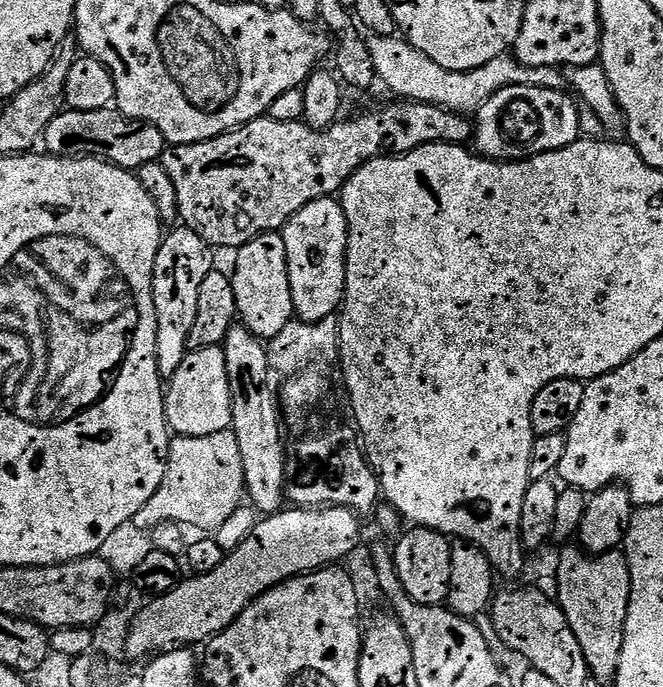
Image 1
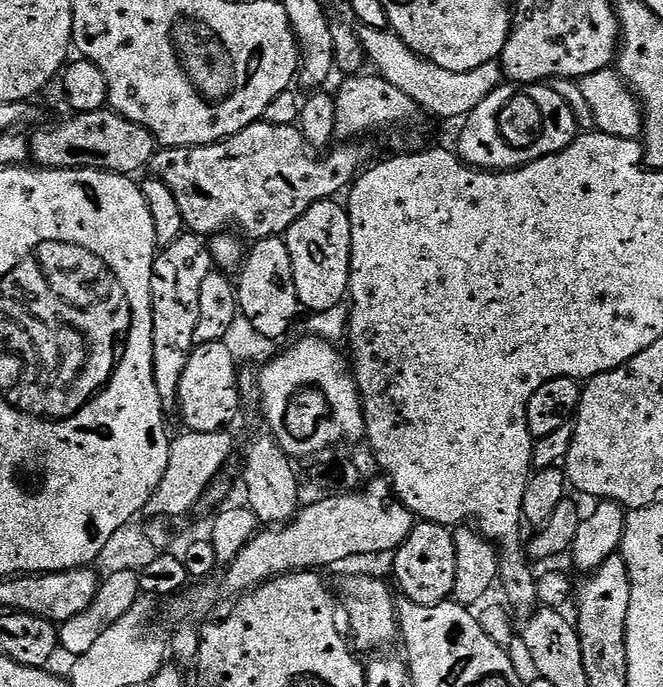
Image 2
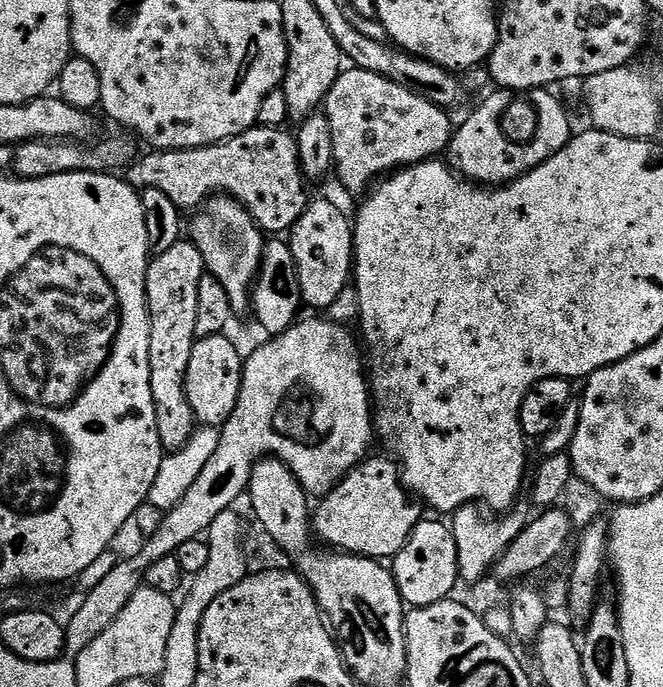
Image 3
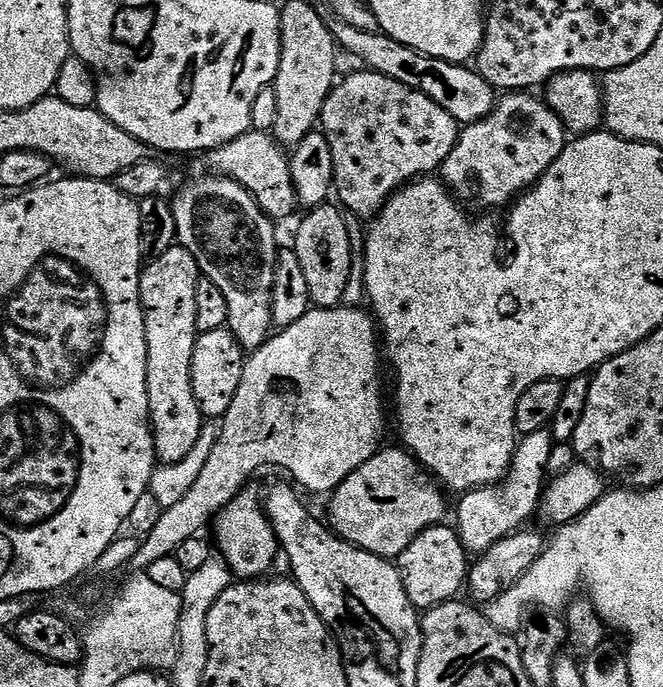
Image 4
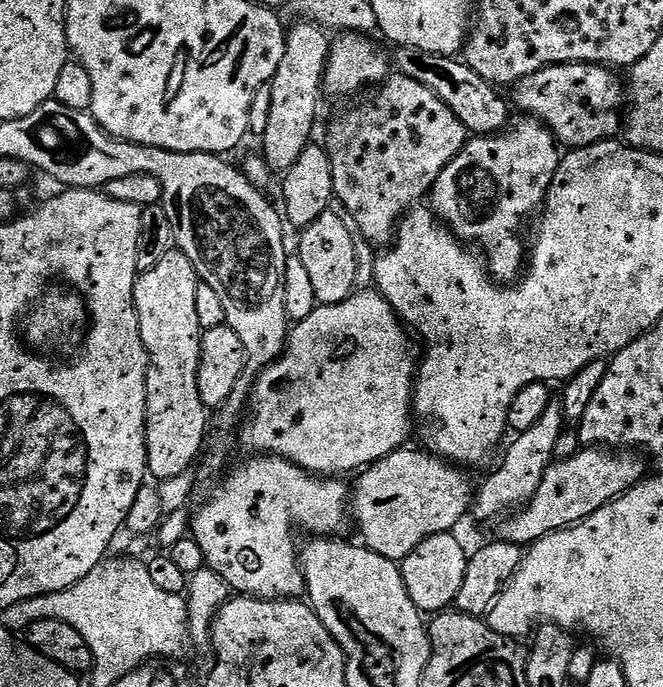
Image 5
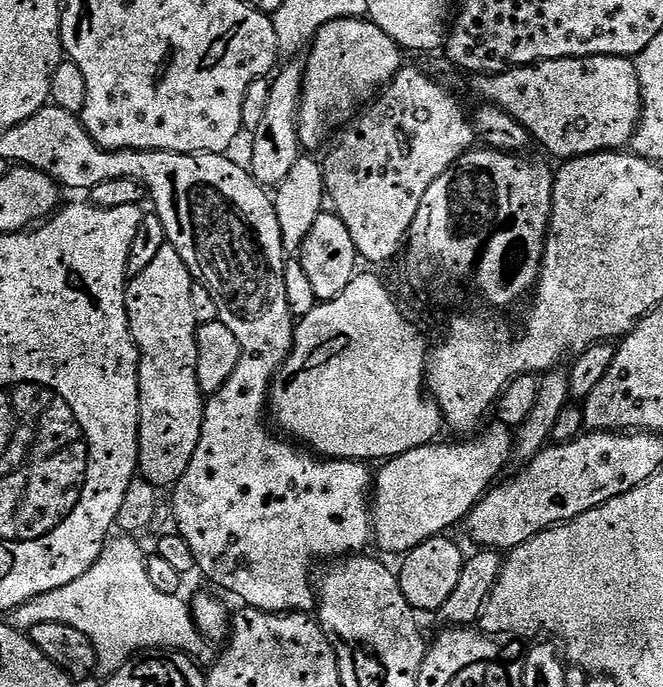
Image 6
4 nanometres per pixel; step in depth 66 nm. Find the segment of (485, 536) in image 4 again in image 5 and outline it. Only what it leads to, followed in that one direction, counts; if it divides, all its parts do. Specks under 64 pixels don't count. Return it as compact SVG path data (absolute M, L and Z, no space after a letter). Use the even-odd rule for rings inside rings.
M553 398L542 413L542 418L530 426L530 430L515 433L511 438L512 445L505 447L504 461L484 480L484 485L474 492L474 503L470 509L471 515L480 520L492 520L503 517L513 510L519 509L531 497L540 485L540 479L545 469L554 460L554 445L566 430L564 407L559 399Z

